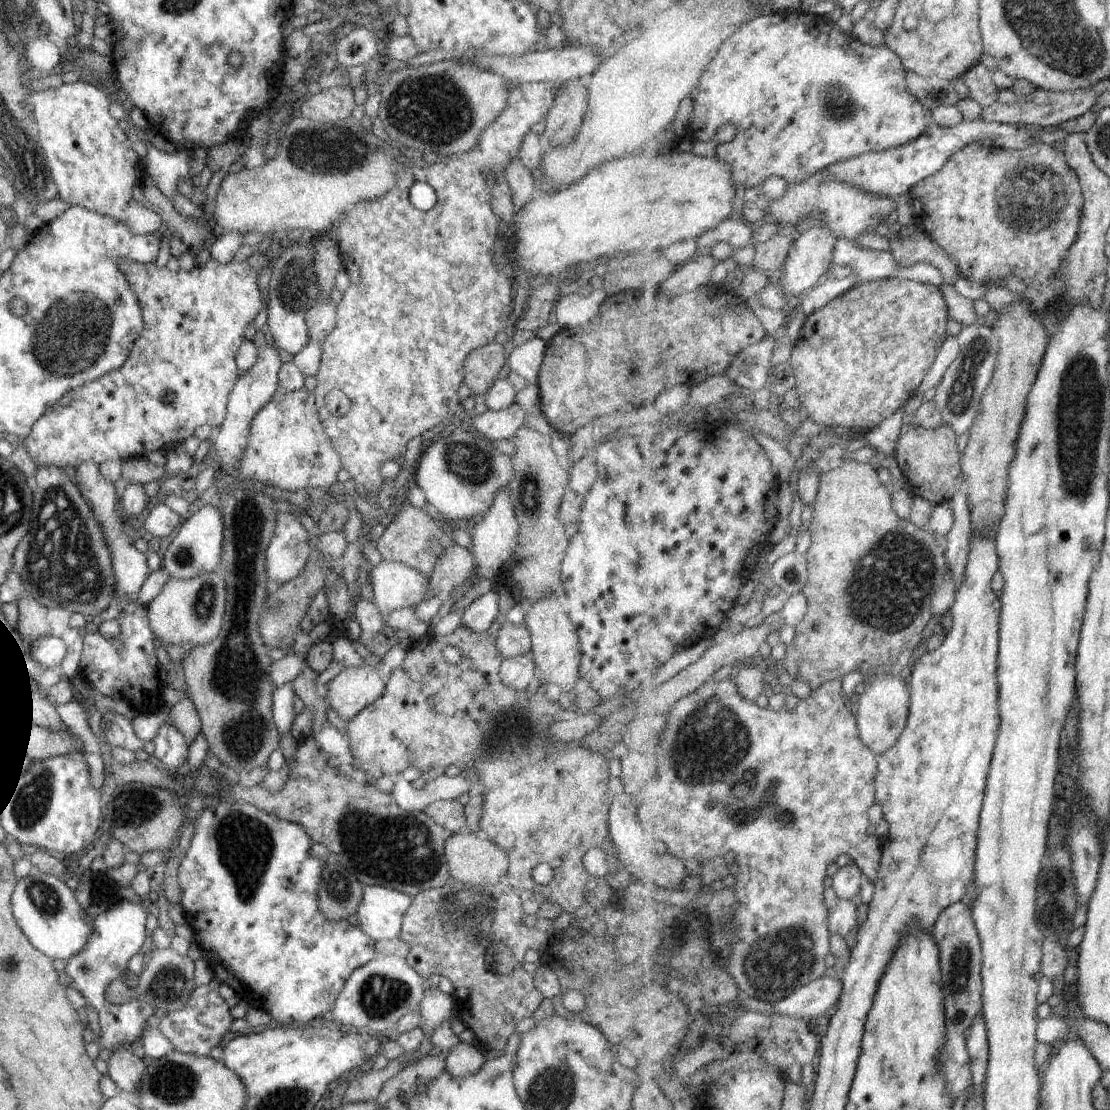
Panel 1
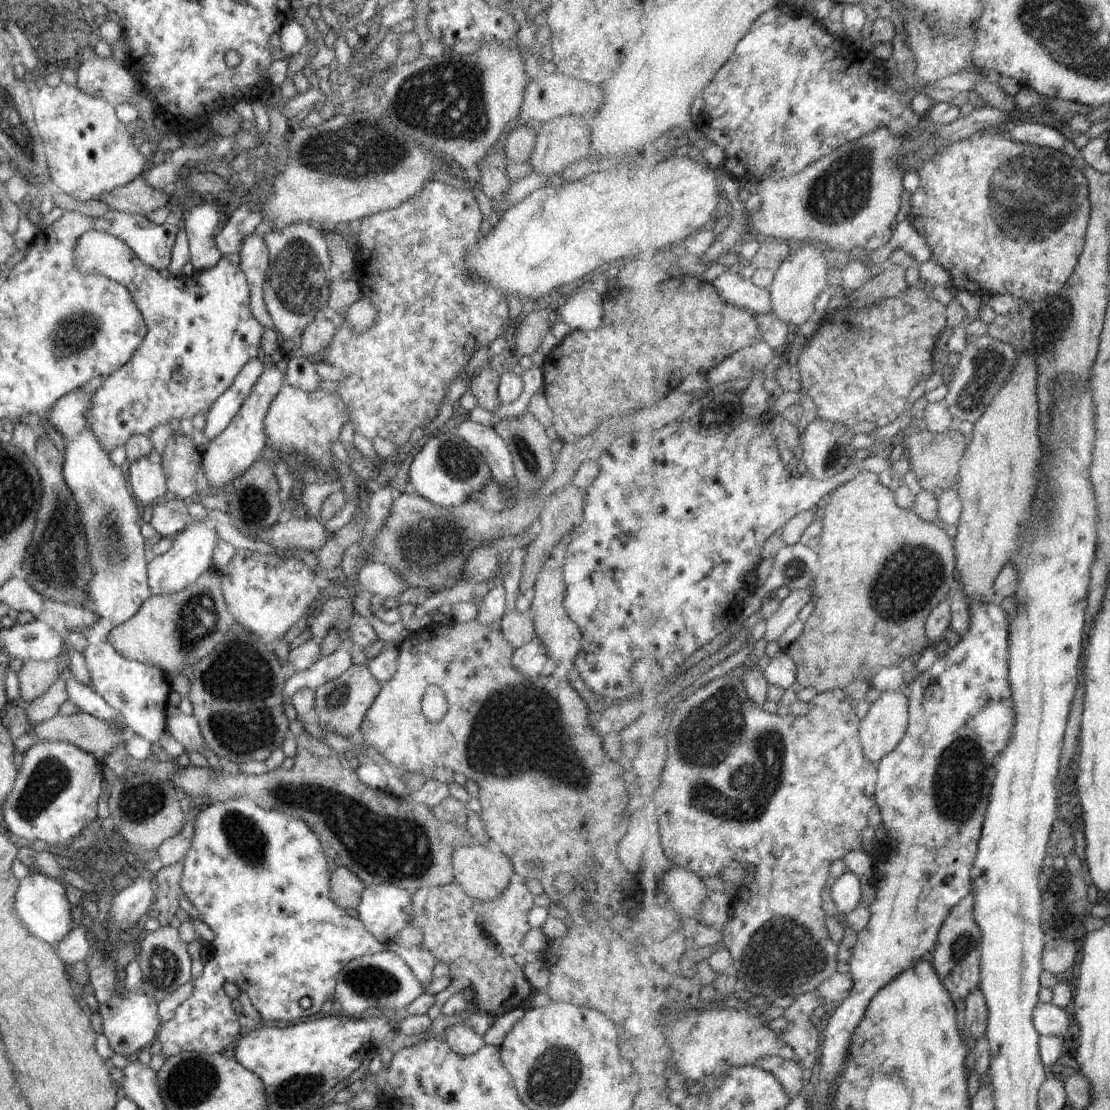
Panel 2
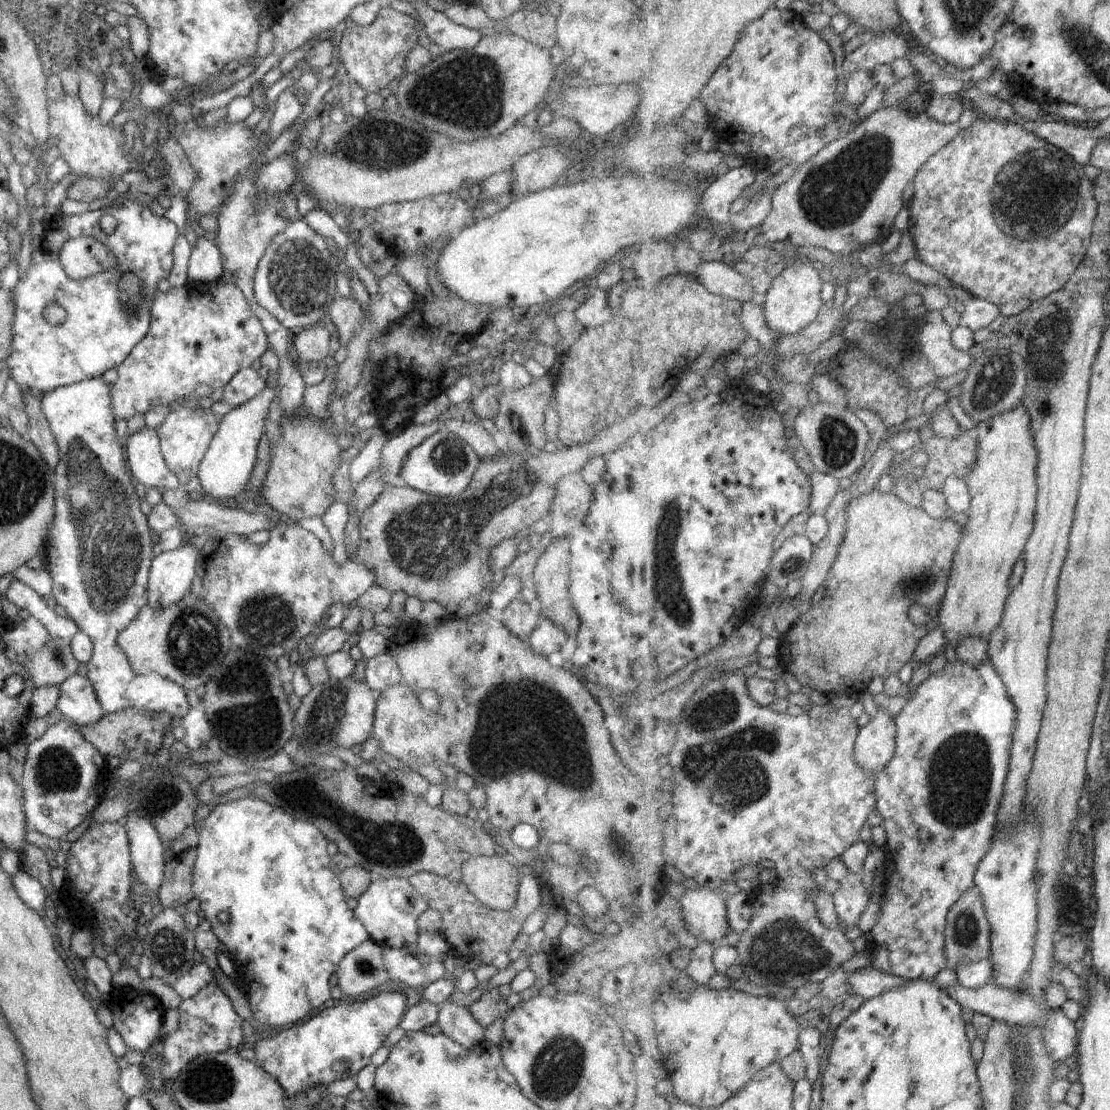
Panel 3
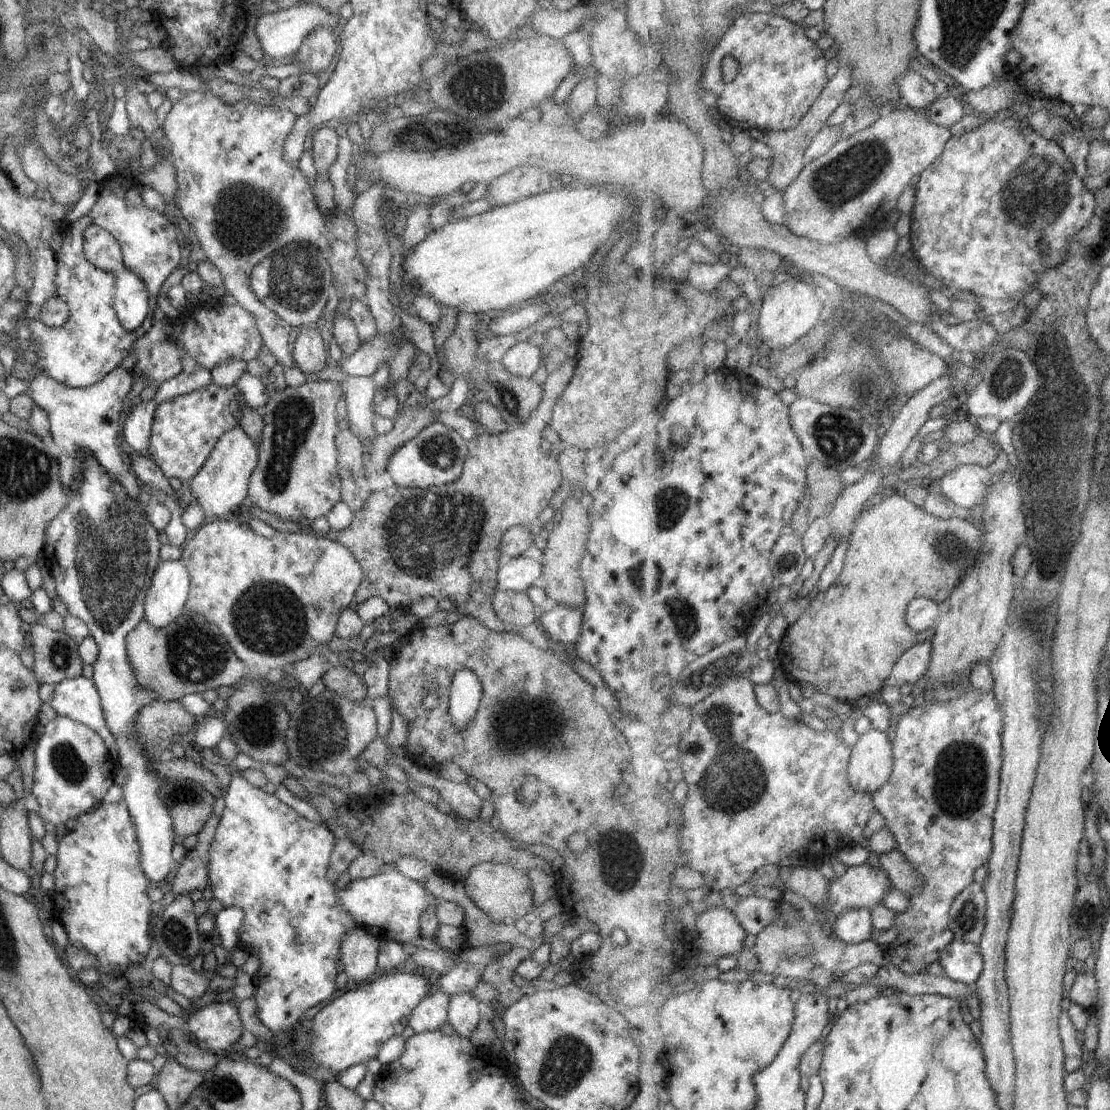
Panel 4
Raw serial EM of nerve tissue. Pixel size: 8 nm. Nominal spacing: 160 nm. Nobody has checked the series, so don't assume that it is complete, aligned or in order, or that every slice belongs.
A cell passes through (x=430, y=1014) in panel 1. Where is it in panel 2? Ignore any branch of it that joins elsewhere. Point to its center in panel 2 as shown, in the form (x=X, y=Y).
(x=420, y=962)

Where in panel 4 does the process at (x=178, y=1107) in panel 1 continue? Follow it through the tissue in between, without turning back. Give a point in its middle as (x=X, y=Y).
(x=243, y=1092)

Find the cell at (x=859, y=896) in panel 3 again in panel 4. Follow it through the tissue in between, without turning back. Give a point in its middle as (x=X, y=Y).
(x=855, y=927)

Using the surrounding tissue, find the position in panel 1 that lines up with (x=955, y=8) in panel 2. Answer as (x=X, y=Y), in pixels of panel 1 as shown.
(x=955, y=8)

